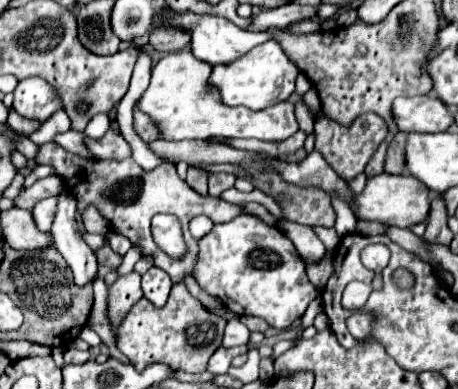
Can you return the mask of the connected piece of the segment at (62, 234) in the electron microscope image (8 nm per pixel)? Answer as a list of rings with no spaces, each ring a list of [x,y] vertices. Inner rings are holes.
[[[70,192],[60,194],[60,206],[50,234],[54,238],[56,250],[64,256],[74,274],[74,284],[84,288],[86,284],[94,282],[98,278],[98,260],[78,230],[76,198]]]

